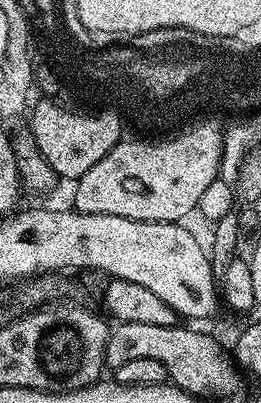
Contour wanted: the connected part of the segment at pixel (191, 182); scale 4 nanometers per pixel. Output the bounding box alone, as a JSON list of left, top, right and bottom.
[72,127,219,223]

